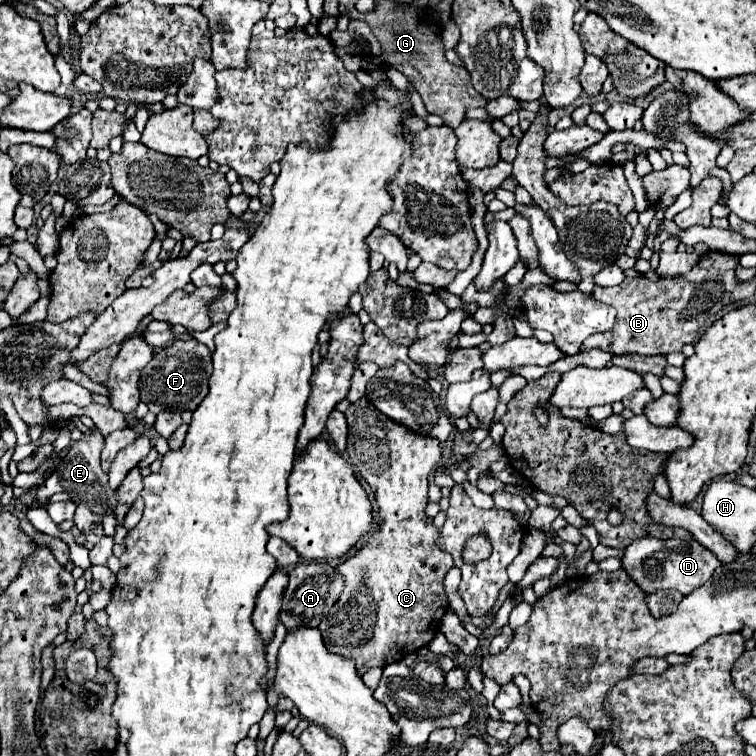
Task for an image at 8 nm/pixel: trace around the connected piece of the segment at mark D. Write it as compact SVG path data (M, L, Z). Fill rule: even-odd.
M642 537L642 539L632 541L632 545L628 545L624 549L624 557L622 557L622 569L648 595L658 591L658 589L678 589L686 595L686 593L694 591L696 587L704 585L712 577L714 569L718 569L718 567L720 567L720 561L716 559L716 555L712 551L704 549L694 539L690 539L690 541L682 541L682 539L662 541L662 539L656 539L656 537ZM650 557L656 557L662 563L662 571L660 571L658 579L648 577L646 571L644 571L644 561L650 559Z

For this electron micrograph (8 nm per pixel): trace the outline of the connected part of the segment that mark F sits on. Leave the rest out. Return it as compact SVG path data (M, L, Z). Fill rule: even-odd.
M174 341L166 345L162 351L158 351L152 361L144 367L144 373L140 377L140 399L148 405L152 413L160 411L194 411L202 399L208 393L208 379L212 373L212 351L196 341ZM170 349L186 349L186 355L170 353Z

